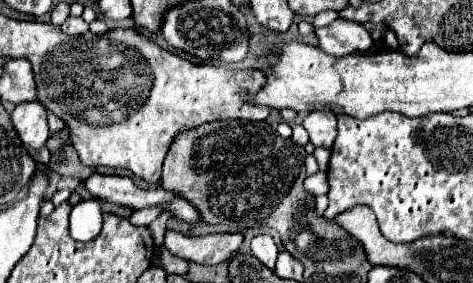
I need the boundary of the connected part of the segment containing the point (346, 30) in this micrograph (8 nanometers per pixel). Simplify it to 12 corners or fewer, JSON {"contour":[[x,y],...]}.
{"contour":[[337,17],[315,33],[335,57],[363,53],[373,37],[361,23]]}

